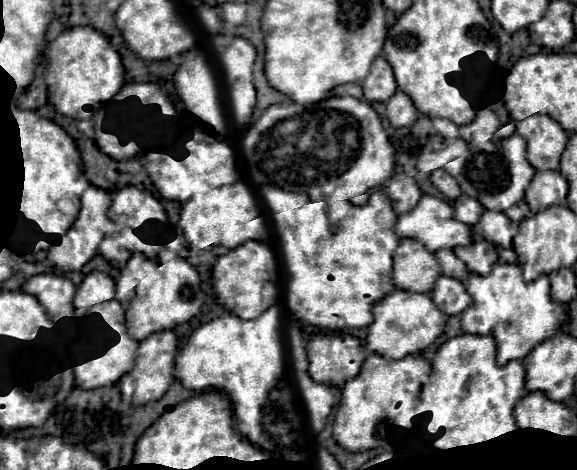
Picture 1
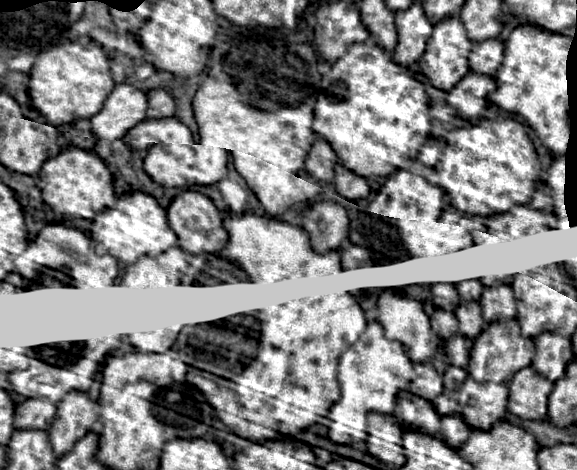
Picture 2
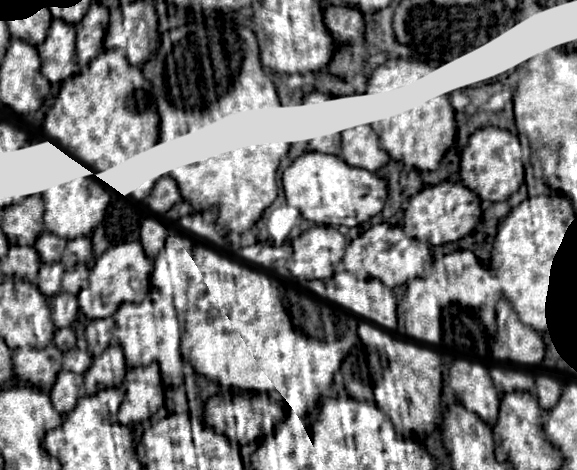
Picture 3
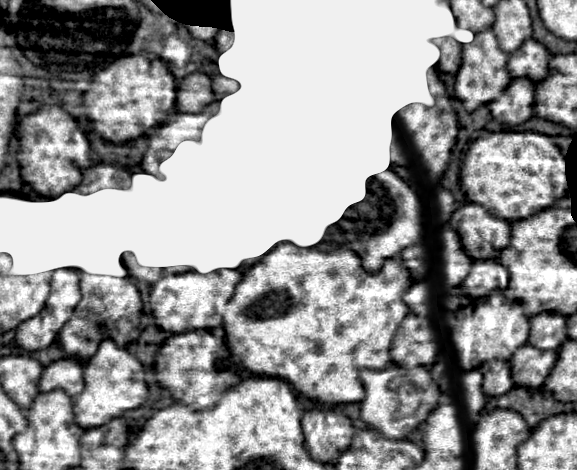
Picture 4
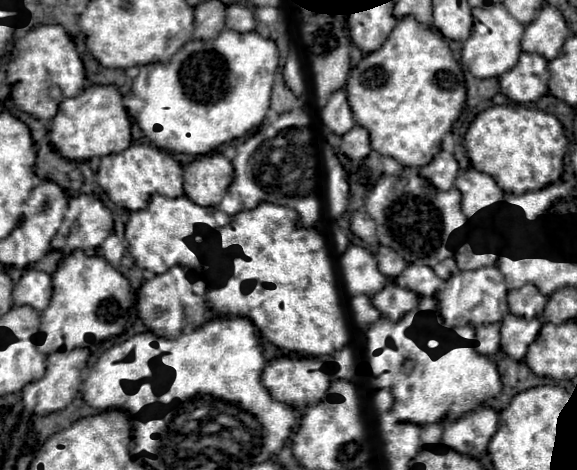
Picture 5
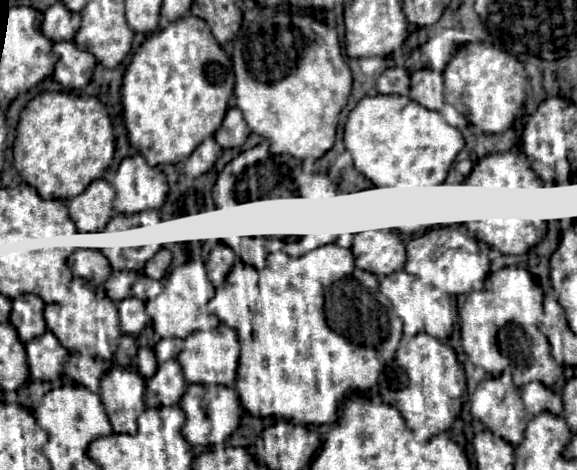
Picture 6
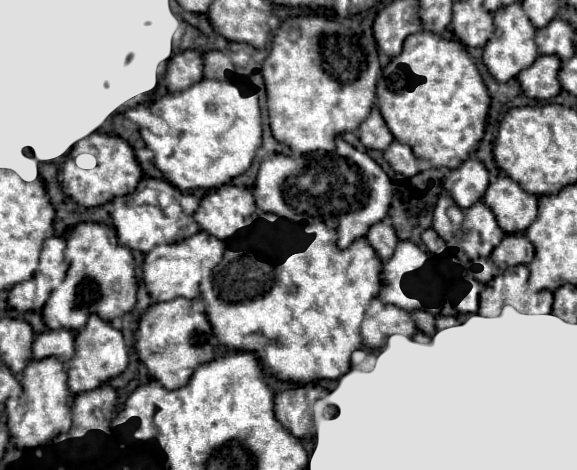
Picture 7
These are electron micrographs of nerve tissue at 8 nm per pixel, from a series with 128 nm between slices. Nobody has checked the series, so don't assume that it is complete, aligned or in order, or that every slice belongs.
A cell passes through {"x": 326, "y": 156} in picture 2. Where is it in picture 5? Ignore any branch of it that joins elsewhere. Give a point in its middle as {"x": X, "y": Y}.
{"x": 337, "y": 115}

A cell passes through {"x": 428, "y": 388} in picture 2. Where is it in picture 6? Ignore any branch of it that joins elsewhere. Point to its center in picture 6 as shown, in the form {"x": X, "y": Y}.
{"x": 168, "y": 348}

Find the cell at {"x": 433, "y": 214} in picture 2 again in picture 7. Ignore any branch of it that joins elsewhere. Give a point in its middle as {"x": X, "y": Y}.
{"x": 467, "y": 183}

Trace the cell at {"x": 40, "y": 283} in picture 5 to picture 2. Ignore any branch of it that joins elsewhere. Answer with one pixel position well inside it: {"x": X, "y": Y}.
{"x": 36, "y": 413}

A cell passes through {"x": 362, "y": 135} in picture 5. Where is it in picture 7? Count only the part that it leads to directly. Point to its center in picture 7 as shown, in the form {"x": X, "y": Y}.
{"x": 400, "y": 157}

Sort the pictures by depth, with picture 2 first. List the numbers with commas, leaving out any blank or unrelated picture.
2, 3, 6, 7, 4, 1, 5

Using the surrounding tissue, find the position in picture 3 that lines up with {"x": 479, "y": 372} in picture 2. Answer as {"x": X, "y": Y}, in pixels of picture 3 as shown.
{"x": 39, "y": 336}

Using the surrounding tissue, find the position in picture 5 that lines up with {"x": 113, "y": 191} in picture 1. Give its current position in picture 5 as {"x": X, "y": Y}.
{"x": 63, "y": 195}

